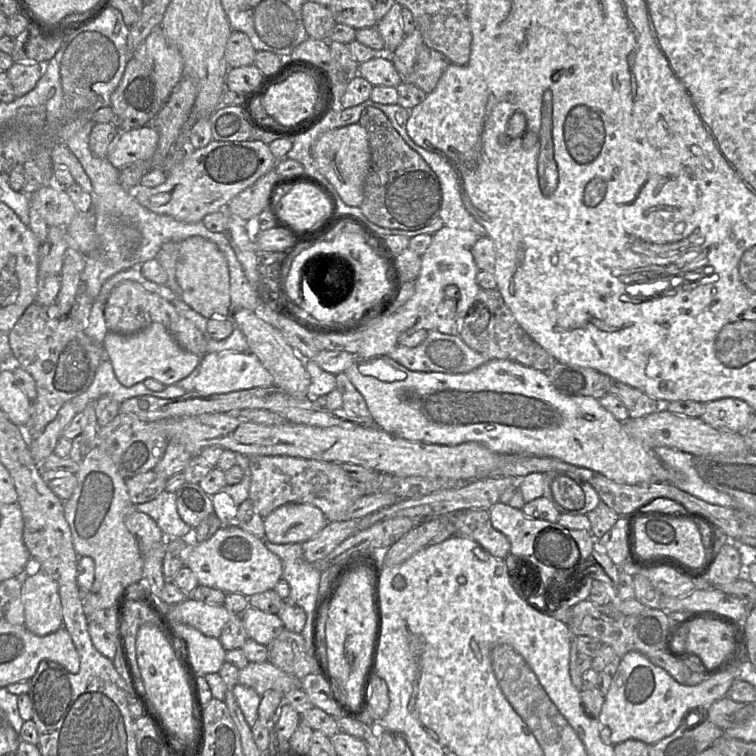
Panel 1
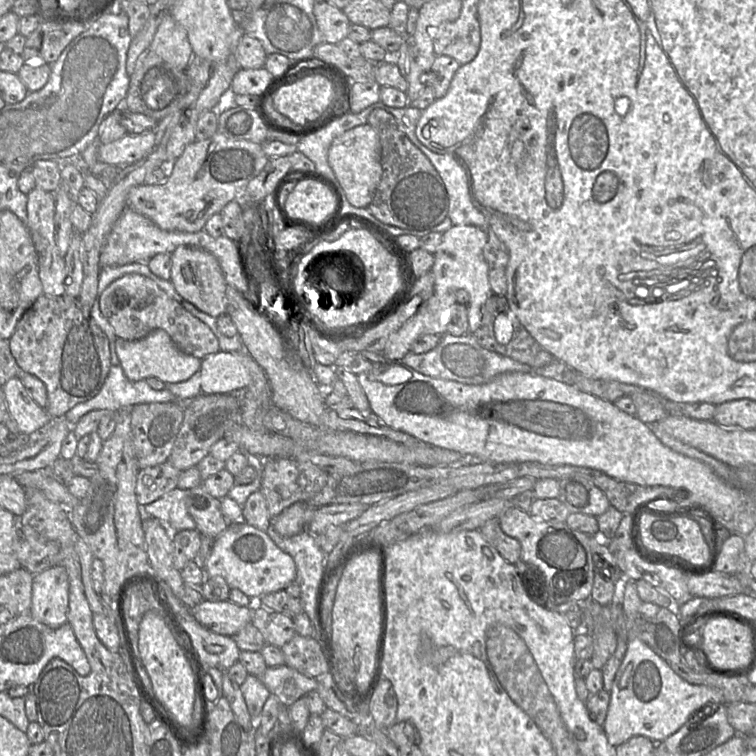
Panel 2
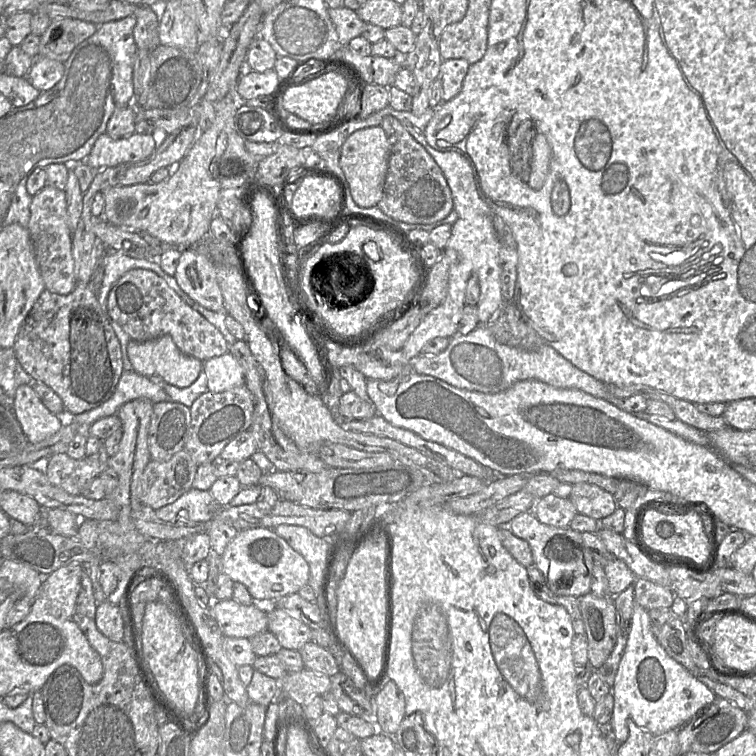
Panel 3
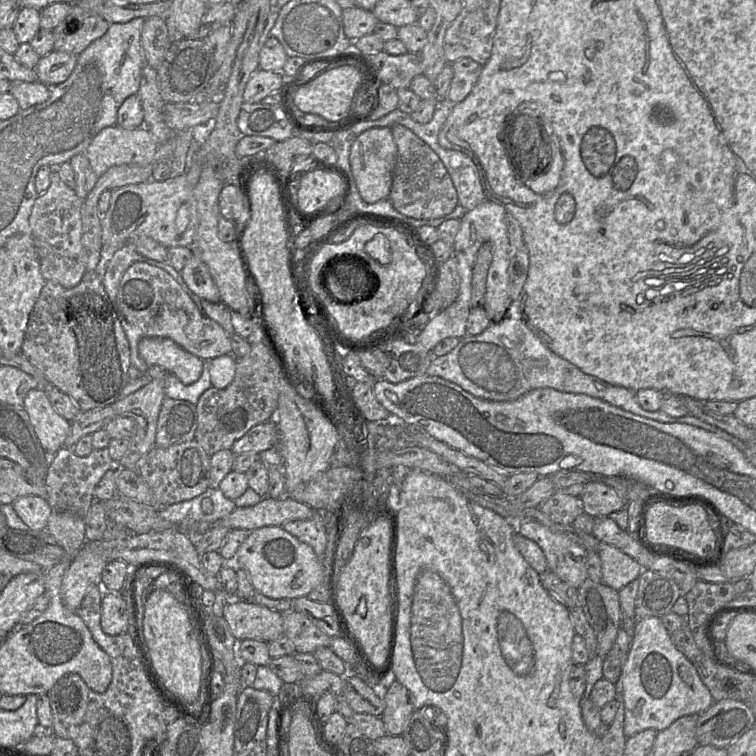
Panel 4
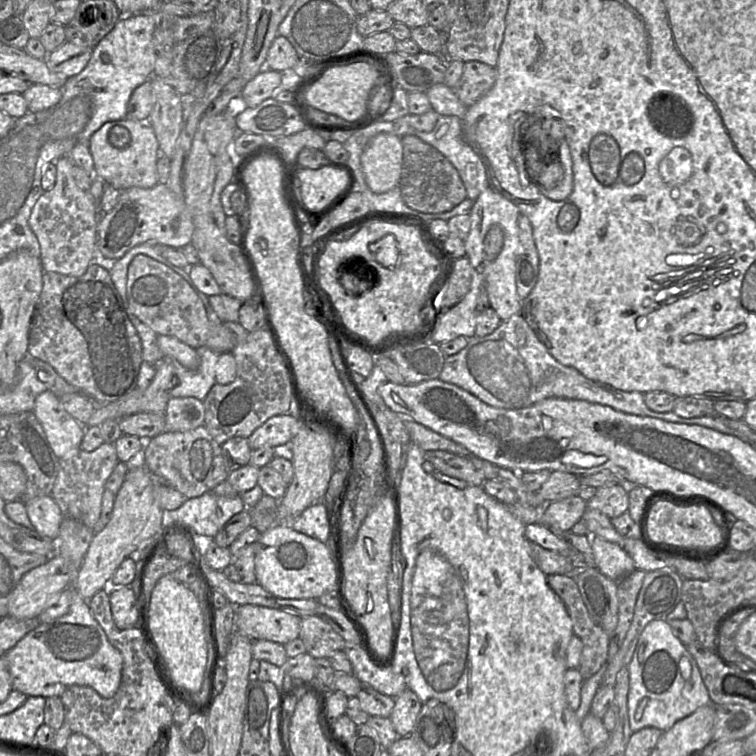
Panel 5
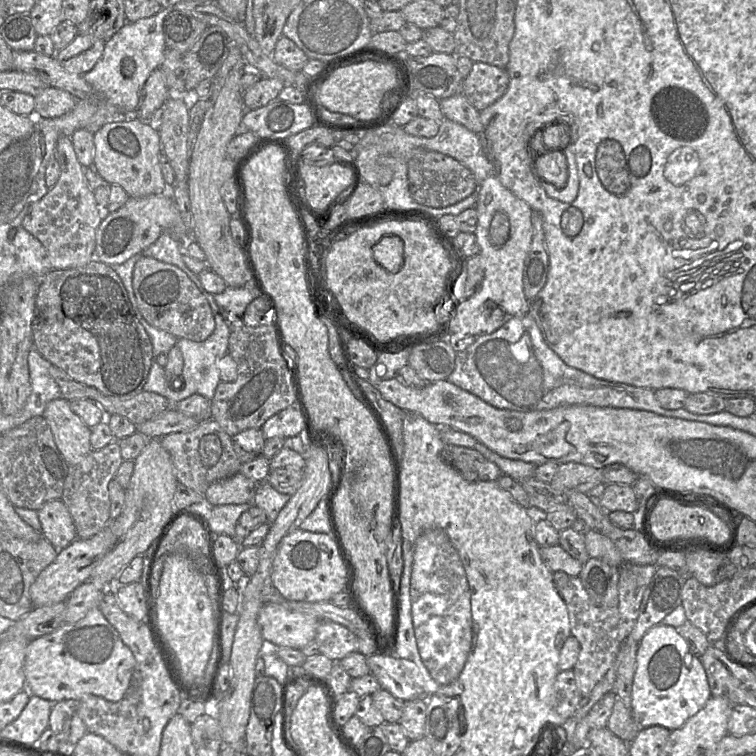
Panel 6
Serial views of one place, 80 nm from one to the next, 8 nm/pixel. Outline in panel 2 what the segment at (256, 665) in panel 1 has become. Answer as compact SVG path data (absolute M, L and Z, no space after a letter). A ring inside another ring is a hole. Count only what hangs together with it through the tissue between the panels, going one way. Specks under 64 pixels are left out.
M286 665L267 667L264 673L257 677L266 686L269 692L274 694L279 699L281 704L284 704L288 707L309 692L315 691L318 685L316 678L308 677L296 669Z

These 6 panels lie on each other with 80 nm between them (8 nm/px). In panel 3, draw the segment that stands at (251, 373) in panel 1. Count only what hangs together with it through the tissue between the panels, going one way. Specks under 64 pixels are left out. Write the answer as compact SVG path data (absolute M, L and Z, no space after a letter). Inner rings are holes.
M230 352L203 362L210 392L223 392L245 384L244 369Z

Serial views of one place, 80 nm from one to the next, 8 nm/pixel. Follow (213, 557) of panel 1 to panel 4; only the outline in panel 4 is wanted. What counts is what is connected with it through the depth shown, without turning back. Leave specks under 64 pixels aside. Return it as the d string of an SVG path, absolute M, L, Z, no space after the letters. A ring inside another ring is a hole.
M267 526L250 531L248 537L238 548L231 561L233 567L243 568L249 575L256 592L272 599L295 599L307 596L312 590L325 582L324 570L313 549L300 542L282 527Z

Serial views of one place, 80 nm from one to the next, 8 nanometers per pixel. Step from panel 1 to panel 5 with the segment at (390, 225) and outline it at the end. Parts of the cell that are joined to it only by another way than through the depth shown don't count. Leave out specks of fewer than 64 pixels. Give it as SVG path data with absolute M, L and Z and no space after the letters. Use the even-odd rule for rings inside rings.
M412 135L402 137L401 143L403 163L398 185L409 208L425 214L438 214L470 200L457 170L441 152Z

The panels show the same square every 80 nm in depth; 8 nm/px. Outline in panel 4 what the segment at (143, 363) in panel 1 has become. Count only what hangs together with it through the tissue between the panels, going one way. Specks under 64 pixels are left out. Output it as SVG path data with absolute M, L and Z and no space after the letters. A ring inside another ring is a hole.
M144 337L138 344L140 357L148 366L160 366L183 384L192 384L202 375L204 362L170 338Z

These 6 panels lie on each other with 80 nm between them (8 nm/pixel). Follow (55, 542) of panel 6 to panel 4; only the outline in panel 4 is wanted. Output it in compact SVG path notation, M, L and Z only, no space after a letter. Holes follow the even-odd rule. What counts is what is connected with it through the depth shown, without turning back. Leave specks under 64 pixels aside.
M23 496L11 503L17 515L31 529L46 530L48 519L54 512L49 501L38 496Z

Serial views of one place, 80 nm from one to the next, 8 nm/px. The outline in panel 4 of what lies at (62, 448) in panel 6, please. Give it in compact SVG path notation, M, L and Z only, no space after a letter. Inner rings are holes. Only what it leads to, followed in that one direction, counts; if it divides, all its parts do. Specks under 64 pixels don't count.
M40 389L29 390L23 408L45 451L55 455L64 446L70 431L70 421L55 411L46 393Z

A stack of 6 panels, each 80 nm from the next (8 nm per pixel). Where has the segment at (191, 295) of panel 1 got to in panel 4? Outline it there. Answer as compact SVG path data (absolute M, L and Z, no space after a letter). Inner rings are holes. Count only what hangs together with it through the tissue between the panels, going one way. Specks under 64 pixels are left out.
M193 255L180 273L188 288L201 299L212 303L221 301L220 292L210 271L198 257Z

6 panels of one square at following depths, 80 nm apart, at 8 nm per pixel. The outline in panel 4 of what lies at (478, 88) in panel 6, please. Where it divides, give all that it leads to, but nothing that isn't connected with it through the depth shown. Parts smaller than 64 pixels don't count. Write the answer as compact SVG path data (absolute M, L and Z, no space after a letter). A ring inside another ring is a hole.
M461 58L451 63L453 78L447 94L447 100L452 105L464 100L476 84L482 65L471 58Z

